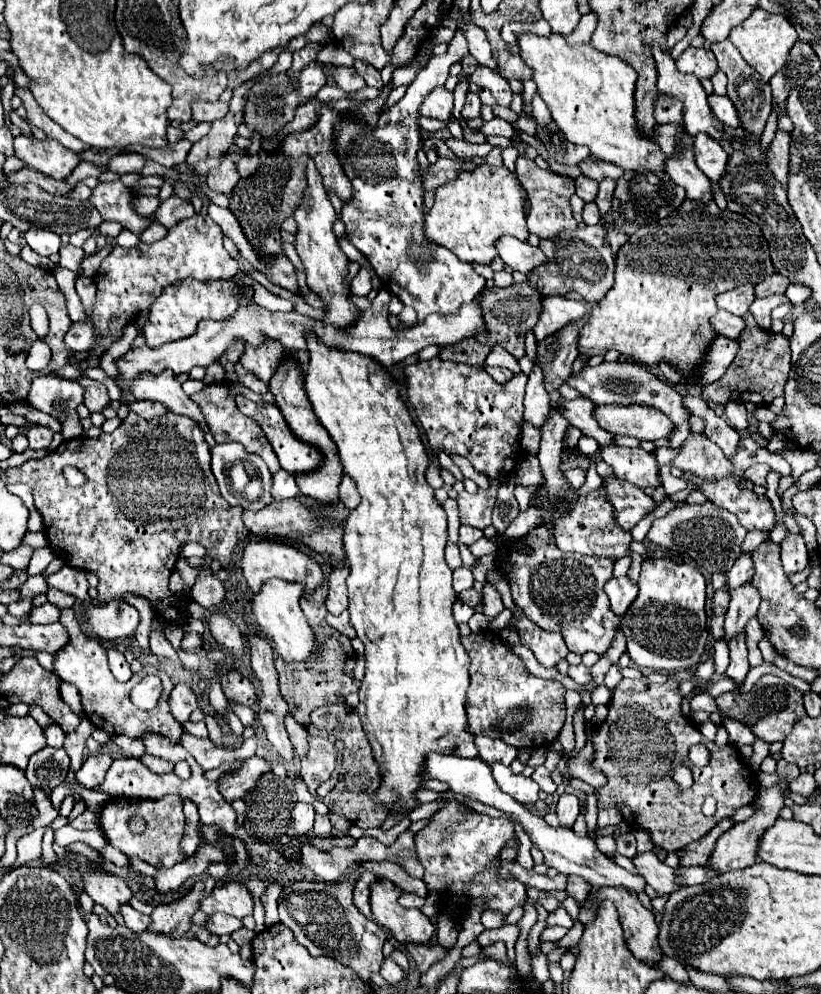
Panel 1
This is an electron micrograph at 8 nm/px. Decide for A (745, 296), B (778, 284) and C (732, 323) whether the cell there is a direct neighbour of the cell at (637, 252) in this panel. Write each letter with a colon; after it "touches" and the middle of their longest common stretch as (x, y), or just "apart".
A: touches (729, 290)
B: touches (765, 278)
C: touches (710, 323)

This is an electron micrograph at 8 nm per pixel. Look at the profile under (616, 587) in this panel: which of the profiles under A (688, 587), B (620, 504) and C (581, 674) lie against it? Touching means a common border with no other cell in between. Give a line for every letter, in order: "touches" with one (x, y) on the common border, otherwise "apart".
A: touches (632, 601)
B: apart
C: apart

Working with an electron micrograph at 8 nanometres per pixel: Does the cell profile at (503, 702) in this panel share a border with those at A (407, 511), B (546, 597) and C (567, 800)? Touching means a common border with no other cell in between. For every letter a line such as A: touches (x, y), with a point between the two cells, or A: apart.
A: touches (468, 687)
B: apart
C: apart

